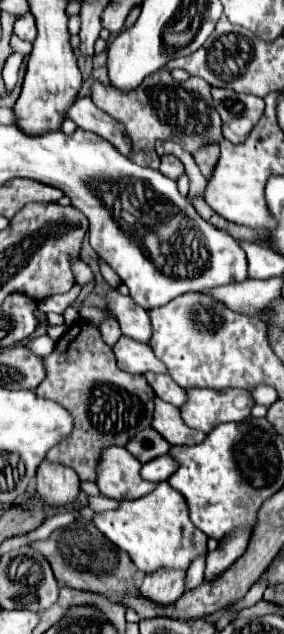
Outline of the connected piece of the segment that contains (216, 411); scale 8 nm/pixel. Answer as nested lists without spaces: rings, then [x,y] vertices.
[[[191,389],[189,401],[181,407],[183,421],[203,433],[211,433],[219,423],[243,421],[251,415],[253,397],[243,389]]]

